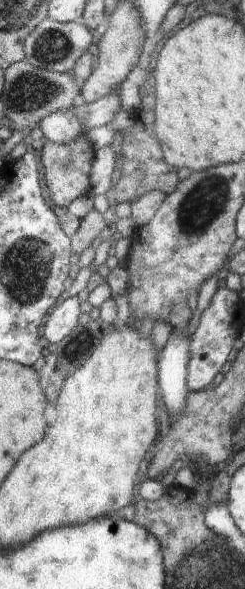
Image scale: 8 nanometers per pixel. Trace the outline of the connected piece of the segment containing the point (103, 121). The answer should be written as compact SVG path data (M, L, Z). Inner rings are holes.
M118 90L100 100L92 101L92 103L85 103L79 100L73 108L83 129L89 130L108 126L116 117L116 113L121 111L120 94L121 91Z

